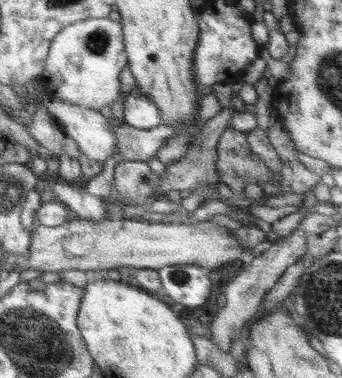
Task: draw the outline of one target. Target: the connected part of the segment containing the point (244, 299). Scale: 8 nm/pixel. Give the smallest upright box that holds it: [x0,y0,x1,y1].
[211,226,306,353]

